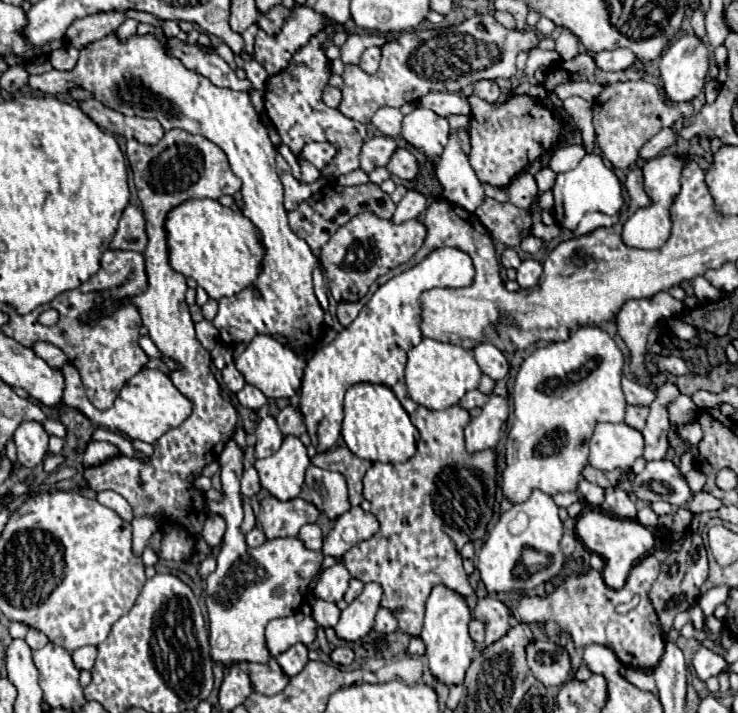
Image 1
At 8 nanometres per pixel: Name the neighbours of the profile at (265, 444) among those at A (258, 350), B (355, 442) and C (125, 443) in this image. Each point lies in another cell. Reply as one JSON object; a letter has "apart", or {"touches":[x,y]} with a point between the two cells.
{"A":"apart","B":"apart","C":"apart"}

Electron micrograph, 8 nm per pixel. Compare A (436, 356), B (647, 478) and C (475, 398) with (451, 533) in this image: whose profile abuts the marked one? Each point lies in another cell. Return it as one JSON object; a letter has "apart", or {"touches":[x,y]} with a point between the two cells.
{"A":{"touches":[437,409]},"B":"apart","C":{"touches":[463,408]}}

